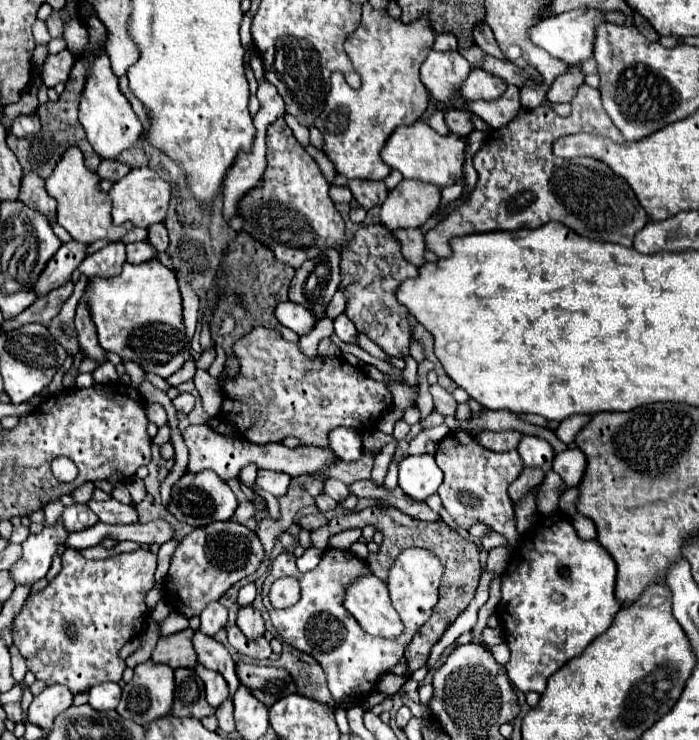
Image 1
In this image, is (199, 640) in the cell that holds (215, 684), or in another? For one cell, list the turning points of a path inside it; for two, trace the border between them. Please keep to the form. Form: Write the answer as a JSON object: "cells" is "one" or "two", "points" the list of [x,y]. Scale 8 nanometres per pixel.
{"cells":"two","points":[[198,661],[206,666],[206,668],[222,674],[224,680],[228,683],[229,699]]}

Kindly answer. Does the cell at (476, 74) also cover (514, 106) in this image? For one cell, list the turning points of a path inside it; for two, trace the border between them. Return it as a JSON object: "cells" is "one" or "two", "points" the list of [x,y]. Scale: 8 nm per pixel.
{"cells":"two","points":[[465,101],[475,102],[482,100],[495,100],[506,91],[507,85]]}

